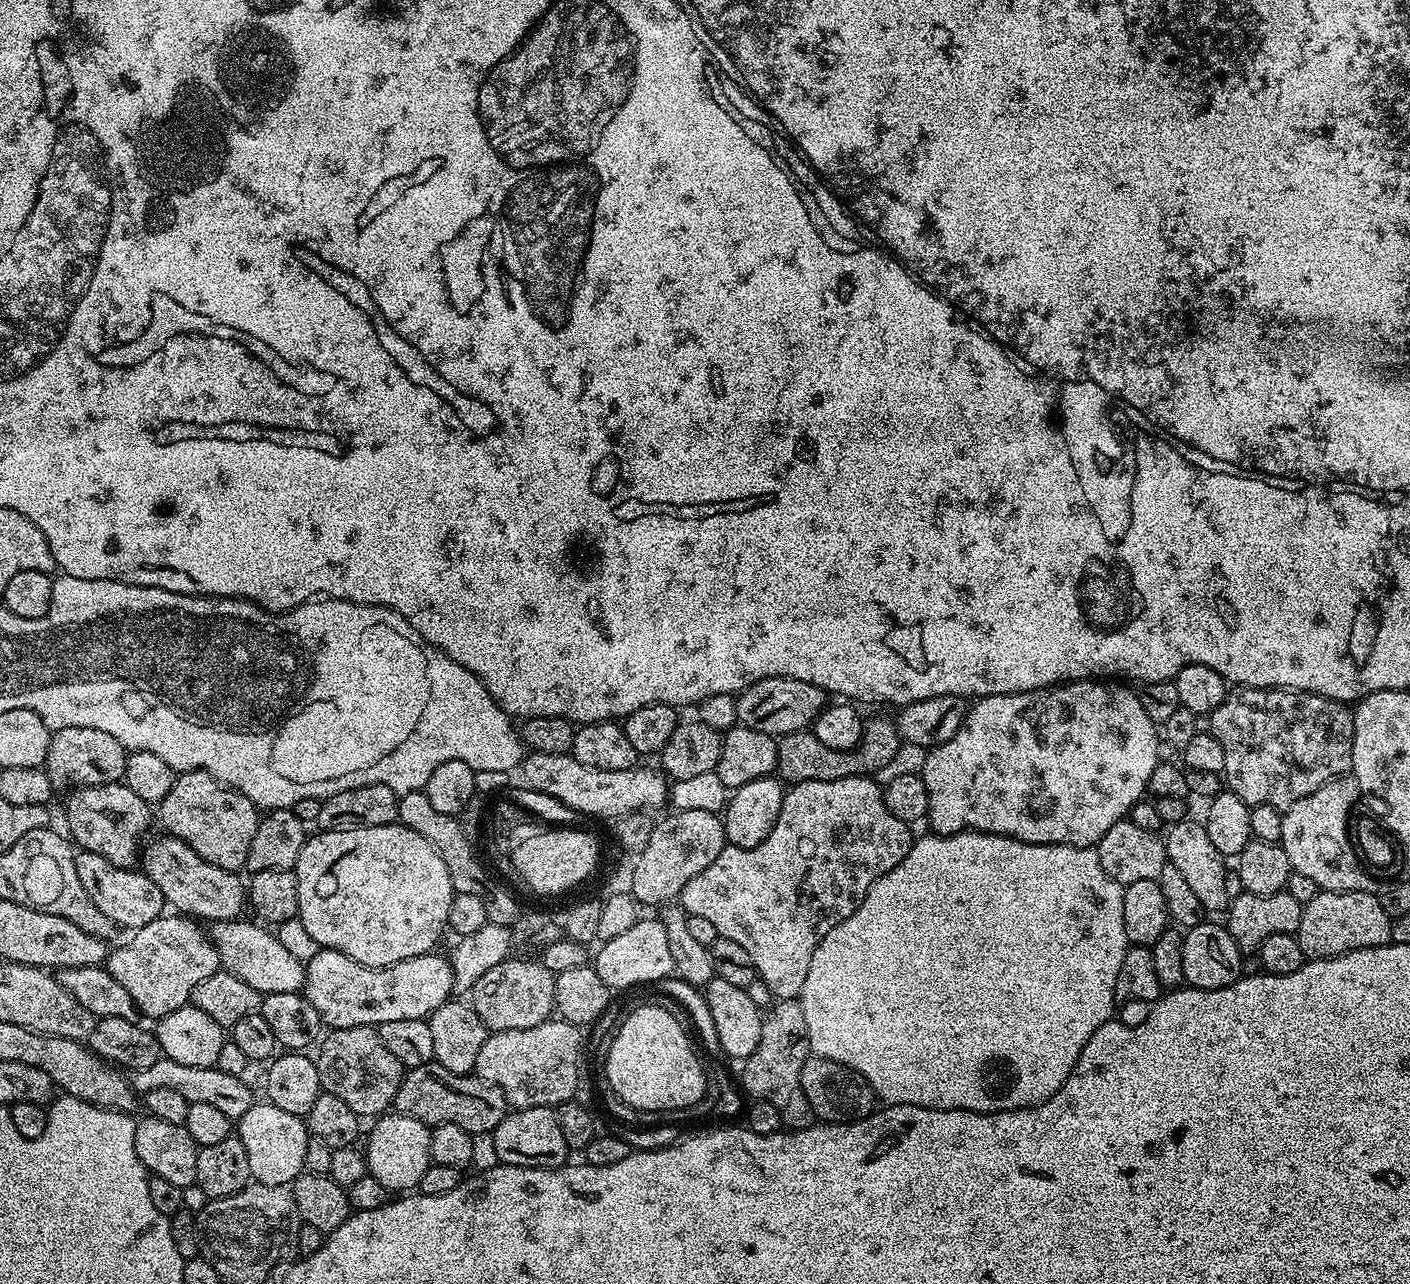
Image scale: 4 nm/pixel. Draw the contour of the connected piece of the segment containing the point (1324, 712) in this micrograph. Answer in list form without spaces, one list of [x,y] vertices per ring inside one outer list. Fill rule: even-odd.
[[[1233,687],[1212,713],[1214,738],[1222,742],[1226,766],[1222,773],[1227,787],[1249,806],[1269,804],[1278,809],[1314,794],[1328,780],[1343,776],[1352,766],[1354,712],[1347,703],[1315,696],[1312,692],[1294,692],[1287,688]]]

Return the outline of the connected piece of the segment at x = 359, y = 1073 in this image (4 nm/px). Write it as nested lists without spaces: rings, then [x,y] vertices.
[[[363,1024],[353,1028],[333,1028],[319,1041],[319,1048],[320,1053],[315,1053],[314,1059],[318,1066],[318,1082],[324,1092],[342,1098],[342,1102],[361,1118],[379,1117],[393,1107],[406,1069],[386,1046],[382,1046],[382,1038],[375,1027]]]

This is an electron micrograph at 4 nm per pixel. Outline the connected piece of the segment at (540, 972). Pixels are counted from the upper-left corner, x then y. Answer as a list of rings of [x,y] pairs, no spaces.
[[[516,959],[503,960],[498,962],[498,966],[486,970],[486,974],[482,974],[482,978],[478,978],[478,982],[474,982],[474,986],[470,990],[472,1009],[476,1011],[478,1018],[482,1018],[489,1033],[502,1030],[524,1030],[526,1026],[538,1026],[550,1019],[556,1007],[556,973],[546,970],[546,966],[542,966],[539,959]]]

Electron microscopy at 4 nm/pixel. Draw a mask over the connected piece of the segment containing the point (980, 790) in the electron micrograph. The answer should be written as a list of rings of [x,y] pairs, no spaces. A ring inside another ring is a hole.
[[[1096,678],[1061,682],[1046,688],[1035,688],[1029,692],[1015,692],[1001,696],[981,696],[969,707],[964,727],[959,728],[946,742],[931,749],[926,755],[920,775],[926,782],[928,814],[926,824],[938,836],[953,836],[959,832],[989,832],[999,836],[1012,836],[1027,844],[1069,844],[1075,848],[1090,848],[1099,845],[1101,838],[1120,820],[1131,813],[1132,807],[1145,795],[1157,764],[1161,763],[1158,725],[1142,710],[1142,702],[1130,687],[1123,688],[1120,682],[1101,682]]]

